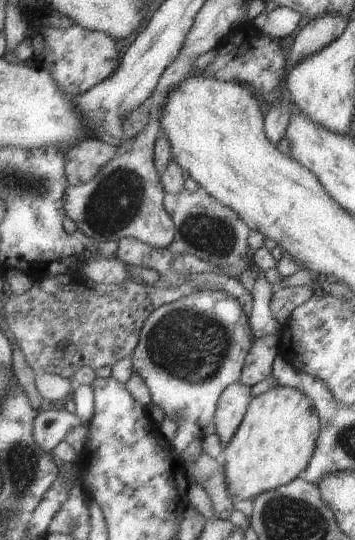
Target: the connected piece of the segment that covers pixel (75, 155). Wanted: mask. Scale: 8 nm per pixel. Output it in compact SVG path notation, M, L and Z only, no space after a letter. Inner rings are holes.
M96 137L83 139L64 154L66 181L75 186L91 180L117 152L116 142L104 142Z

